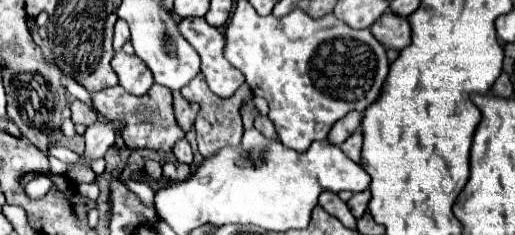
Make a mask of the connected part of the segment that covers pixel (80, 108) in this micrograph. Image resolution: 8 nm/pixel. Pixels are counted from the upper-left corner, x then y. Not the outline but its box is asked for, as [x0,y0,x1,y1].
[72,99,96,127]

